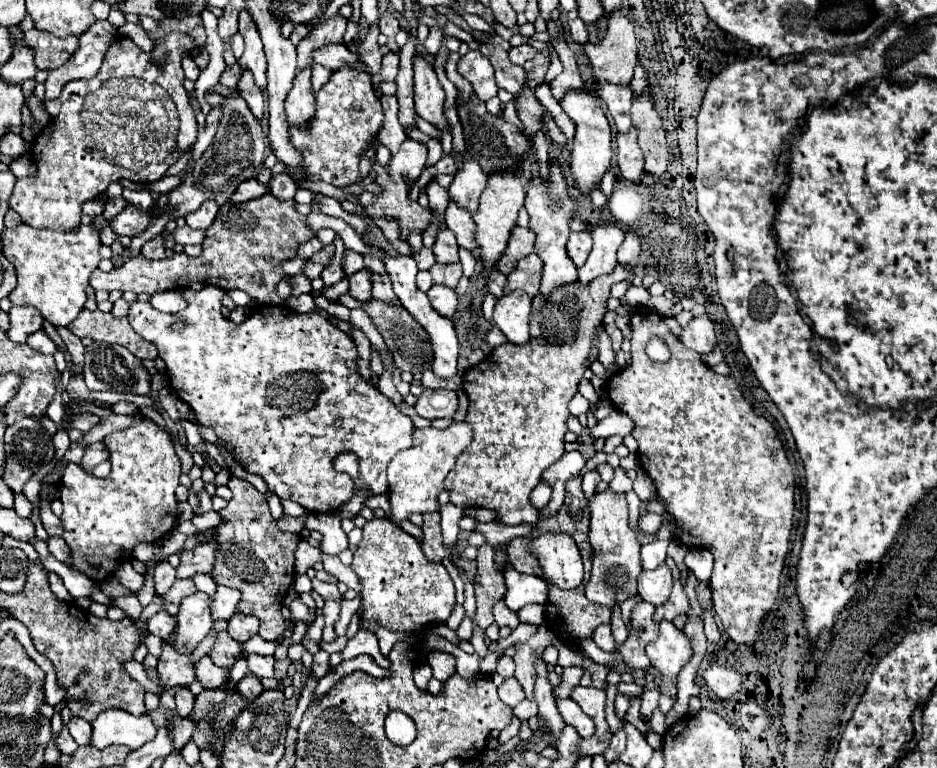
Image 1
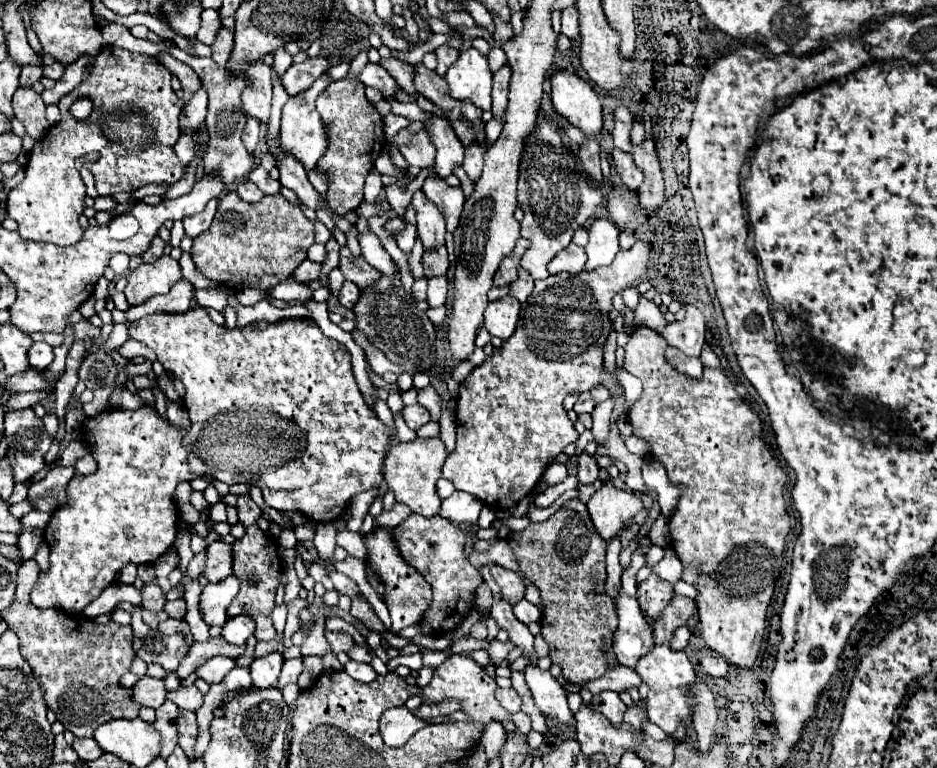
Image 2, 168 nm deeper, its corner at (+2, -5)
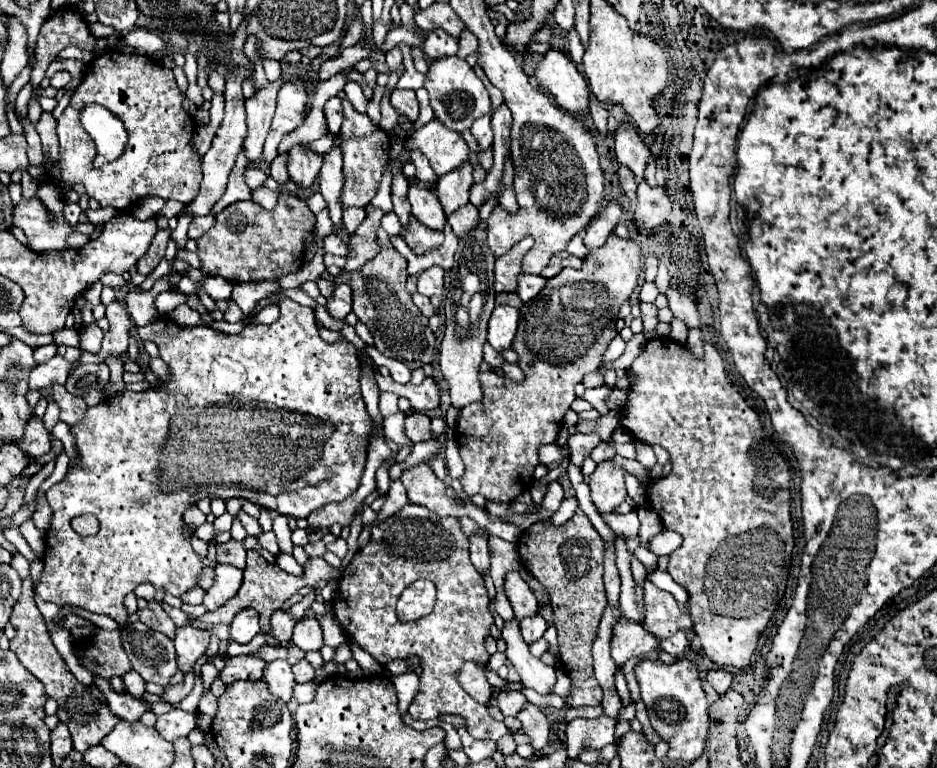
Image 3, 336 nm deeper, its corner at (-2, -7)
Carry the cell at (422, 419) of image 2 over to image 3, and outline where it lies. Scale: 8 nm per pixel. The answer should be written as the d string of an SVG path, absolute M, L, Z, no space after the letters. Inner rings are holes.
M418 411L406 415L406 435L412 443L430 439L430 417Z

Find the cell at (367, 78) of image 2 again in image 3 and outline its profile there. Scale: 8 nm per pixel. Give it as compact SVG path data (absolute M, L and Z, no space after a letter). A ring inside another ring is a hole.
M394 89L392 95L392 107L406 115L410 121L416 121L418 119L418 101L416 101L416 93L410 91L410 89Z

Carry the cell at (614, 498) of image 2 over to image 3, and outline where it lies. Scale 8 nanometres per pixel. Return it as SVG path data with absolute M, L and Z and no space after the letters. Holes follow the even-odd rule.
M604 461L590 475L590 491L592 501L596 503L600 513L614 513L616 507L628 497L624 485L626 469L612 467L610 461Z

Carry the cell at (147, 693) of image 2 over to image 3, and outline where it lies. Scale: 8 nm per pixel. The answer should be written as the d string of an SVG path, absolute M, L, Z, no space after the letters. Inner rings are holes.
M96 677L96 685L98 687L104 687L104 695L108 699L108 705L110 705L110 711L120 717L120 719L126 719L126 721L138 721L146 711L150 711L150 705L148 701L144 699L138 699L130 693L116 693L108 681Z

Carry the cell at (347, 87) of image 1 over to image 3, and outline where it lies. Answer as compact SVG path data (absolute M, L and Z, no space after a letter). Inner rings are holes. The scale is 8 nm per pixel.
M348 97L342 99L344 107L344 123L340 127L340 147L344 155L344 187L342 187L342 209L348 207L366 207L372 197L378 191L382 169L388 165L388 155L390 155L390 137L382 127L372 123L372 119L366 113L358 113Z

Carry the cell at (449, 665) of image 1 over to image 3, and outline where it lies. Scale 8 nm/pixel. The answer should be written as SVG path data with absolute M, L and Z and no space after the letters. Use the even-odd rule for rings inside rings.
M402 673L392 677L392 683L396 685L396 691L398 691L398 711L404 717L414 695L420 689L420 677L416 673Z

